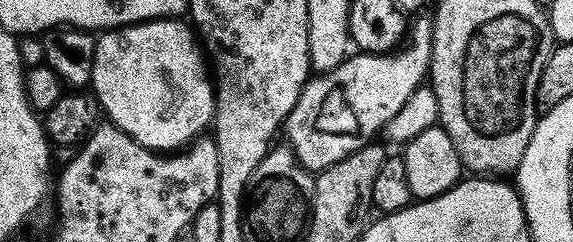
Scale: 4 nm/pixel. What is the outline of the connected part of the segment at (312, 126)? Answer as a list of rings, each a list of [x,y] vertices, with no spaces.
[[[425,18],[408,28],[407,38],[396,53],[353,53],[333,71],[310,77],[299,93],[299,101],[295,101],[295,109],[291,109],[286,117],[283,128],[283,135],[289,138],[286,139],[287,146],[295,153],[295,157],[310,173],[320,173],[343,161],[343,157],[351,157],[351,153],[374,142],[379,133],[384,132],[387,121],[399,113],[407,97],[411,97],[411,93],[415,93],[415,89],[426,82],[432,48],[433,24]]]

